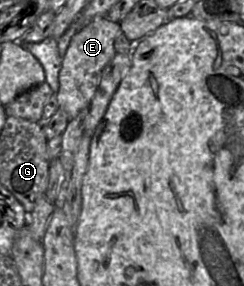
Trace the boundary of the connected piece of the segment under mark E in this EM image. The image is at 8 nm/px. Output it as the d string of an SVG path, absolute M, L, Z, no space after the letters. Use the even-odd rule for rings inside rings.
M103 16L95 18L72 36L62 60L57 92L58 107L65 111L69 120L75 118L83 109L89 108L102 71L116 54L114 41L120 32L122 31L119 23Z

